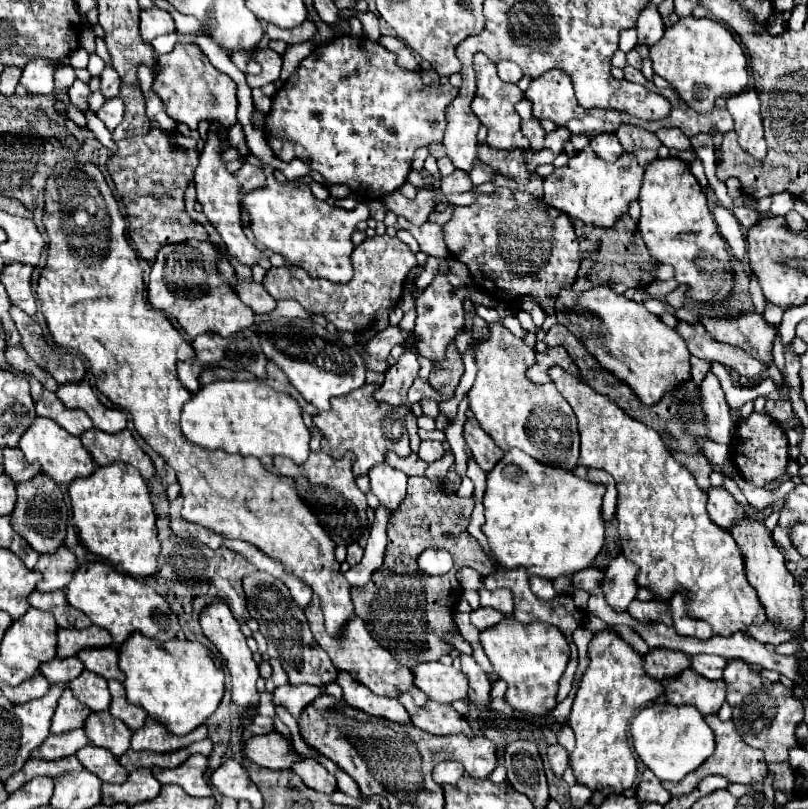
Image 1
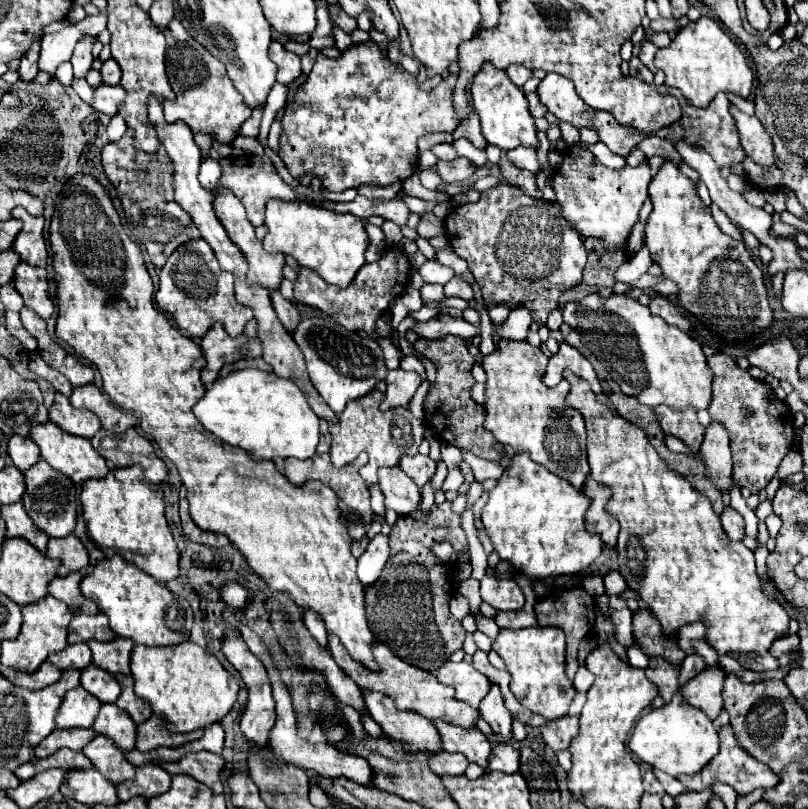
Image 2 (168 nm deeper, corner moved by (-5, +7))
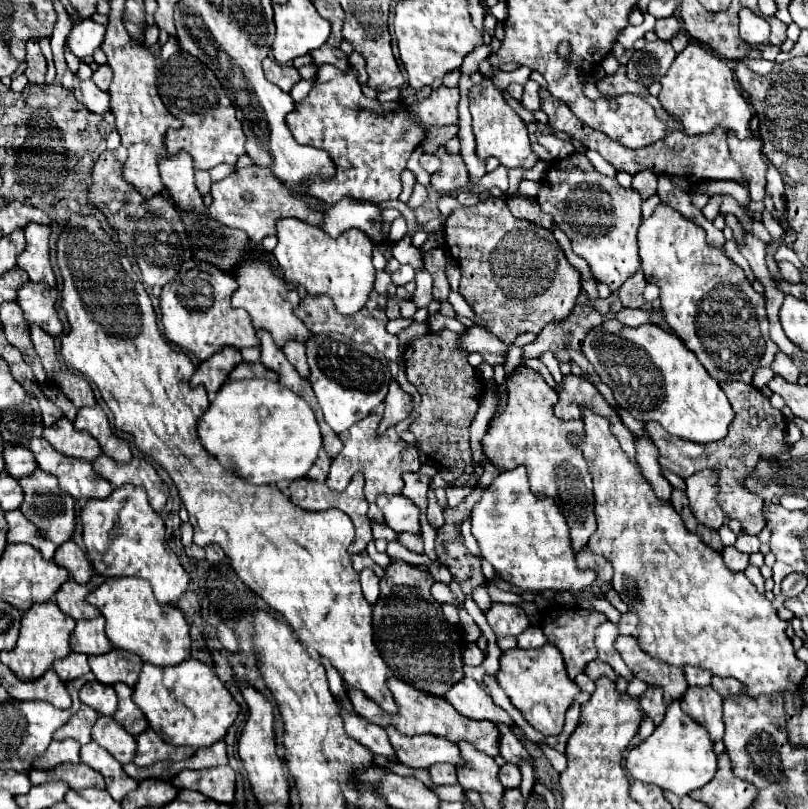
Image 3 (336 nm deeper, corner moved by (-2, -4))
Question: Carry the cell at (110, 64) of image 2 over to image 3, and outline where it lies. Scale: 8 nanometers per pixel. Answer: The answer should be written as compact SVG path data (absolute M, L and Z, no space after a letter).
M101 65L95 73L93 73L93 83L101 89L101 91L107 91L109 89L109 85L111 85L111 67L109 65Z

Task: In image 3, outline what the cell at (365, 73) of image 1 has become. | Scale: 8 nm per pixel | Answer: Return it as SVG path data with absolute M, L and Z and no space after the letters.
M321 65L317 81L311 93L297 103L297 109L287 117L293 137L315 149L323 149L335 161L337 173L331 181L311 181L311 195L337 203L343 197L365 199L381 203L397 199L401 193L401 171L407 159L423 141L423 125L453 125L457 123L459 89L441 85L431 97L419 101L413 107L405 107L399 101L379 103L367 99L357 81L357 71L339 71L333 65Z

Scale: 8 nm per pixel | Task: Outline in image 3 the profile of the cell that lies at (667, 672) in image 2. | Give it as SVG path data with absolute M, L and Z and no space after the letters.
M649 687L649 689L645 691L643 699L641 699L641 709L643 709L643 713L645 713L647 717L653 719L653 723L655 723L655 727L657 727L657 725L663 721L665 709L667 709L667 705L665 705L665 701L663 701L663 691L661 691L659 687Z

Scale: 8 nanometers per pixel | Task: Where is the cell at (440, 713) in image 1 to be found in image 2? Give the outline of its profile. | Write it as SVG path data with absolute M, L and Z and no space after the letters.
M434 720L434 726L438 728L442 750L462 752L470 762L486 768L492 746L478 728L458 728L456 724L442 724L442 720Z

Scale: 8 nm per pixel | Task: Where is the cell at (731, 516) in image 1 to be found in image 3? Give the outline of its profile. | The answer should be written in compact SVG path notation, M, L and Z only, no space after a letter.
M725 547L723 549L723 561L731 571L745 571L749 565L749 555L737 551L735 547Z

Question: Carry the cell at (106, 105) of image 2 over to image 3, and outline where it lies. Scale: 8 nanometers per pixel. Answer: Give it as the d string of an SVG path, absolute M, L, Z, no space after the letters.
M77 75L73 81L73 95L97 115L103 115L109 109L109 93L101 91L93 81L81 81Z

